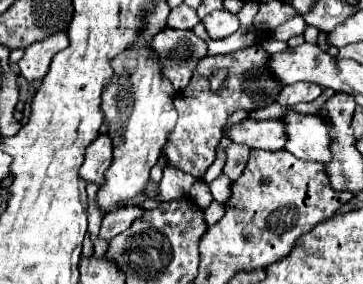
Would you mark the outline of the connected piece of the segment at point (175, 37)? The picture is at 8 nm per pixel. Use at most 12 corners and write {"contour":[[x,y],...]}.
{"contour":[[170,27],[150,47],[178,93],[208,55],[194,31]]}

